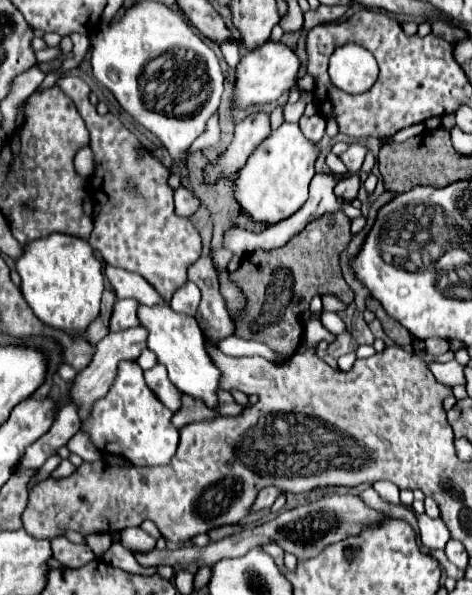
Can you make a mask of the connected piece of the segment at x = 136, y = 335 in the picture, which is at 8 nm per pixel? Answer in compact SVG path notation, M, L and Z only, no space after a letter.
M139 325L139 327L133 327L133 329L119 331L119 333L109 333L107 337L103 337L97 343L95 349L97 351L93 355L93 361L77 375L77 379L73 383L73 389L71 389L71 397L79 399L79 403L83 403L83 419L87 417L87 413L91 409L91 403L95 403L95 399L107 395L111 383L115 381L119 363L121 361L135 361L135 359L139 359L141 351L147 349L147 329L143 325Z

